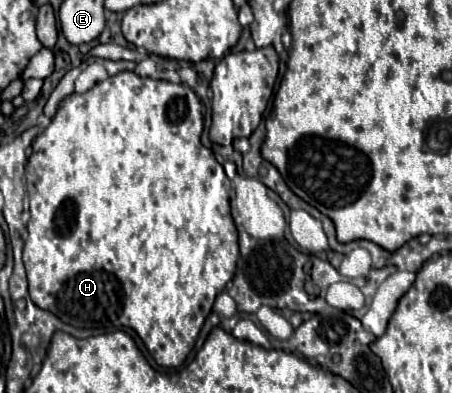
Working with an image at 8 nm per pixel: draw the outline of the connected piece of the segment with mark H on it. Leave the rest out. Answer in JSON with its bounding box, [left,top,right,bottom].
[24,72,238,368]

